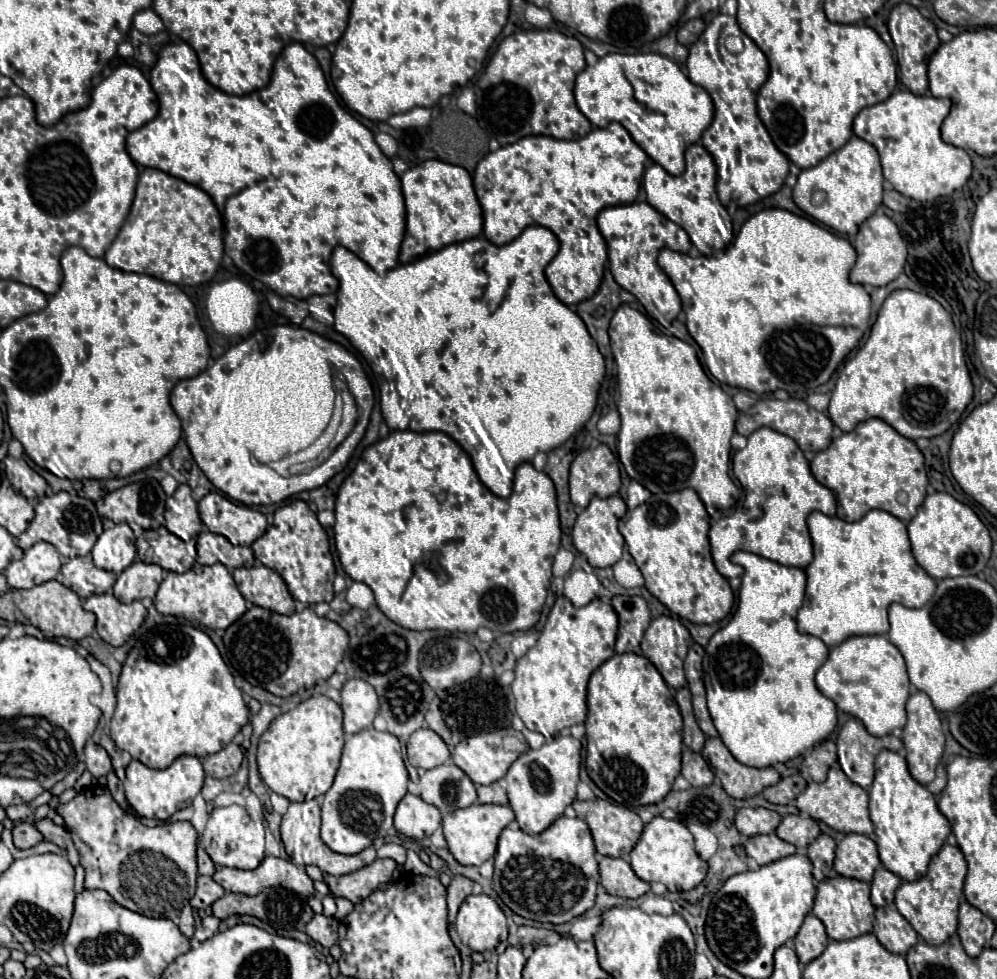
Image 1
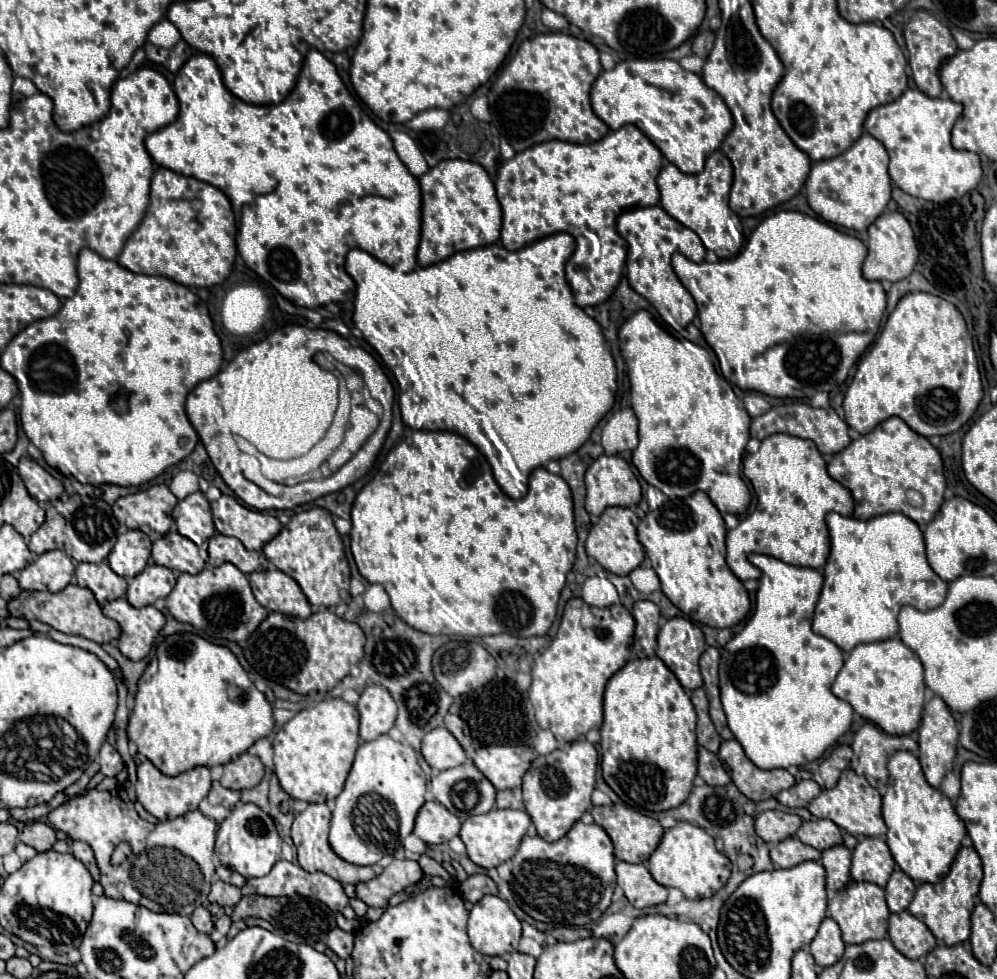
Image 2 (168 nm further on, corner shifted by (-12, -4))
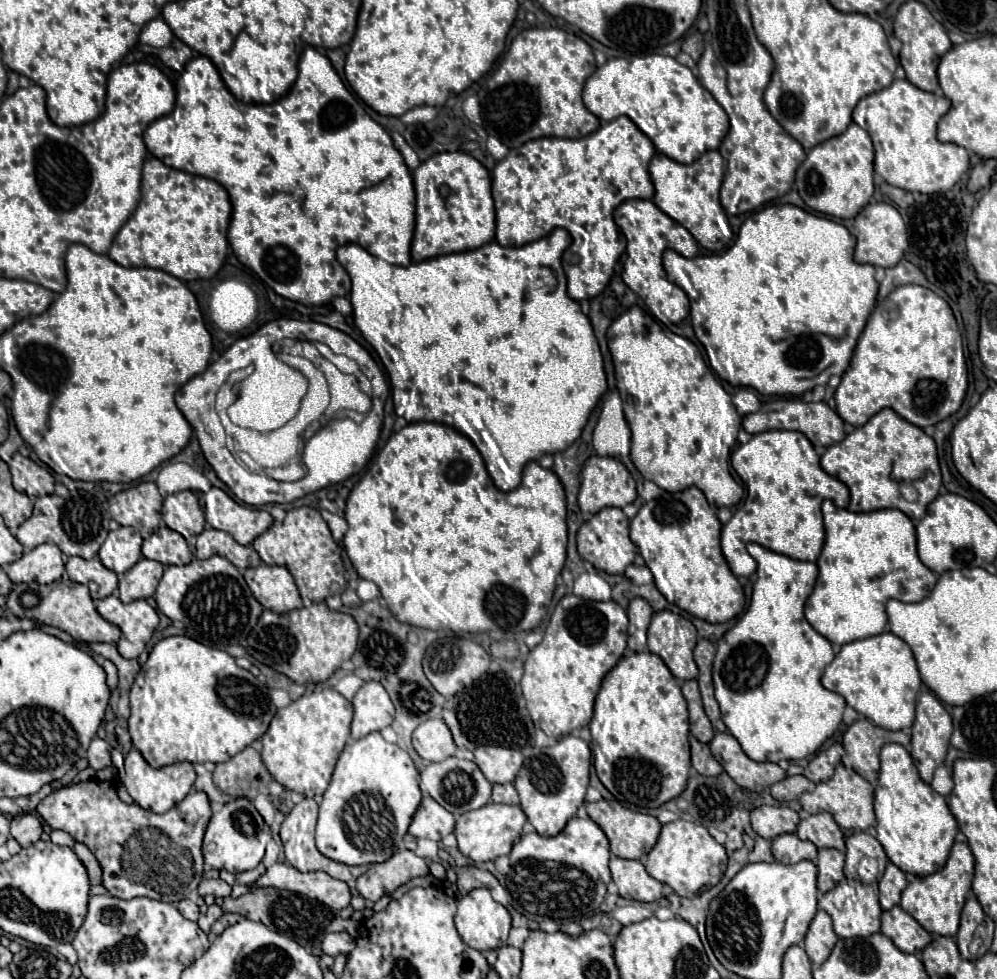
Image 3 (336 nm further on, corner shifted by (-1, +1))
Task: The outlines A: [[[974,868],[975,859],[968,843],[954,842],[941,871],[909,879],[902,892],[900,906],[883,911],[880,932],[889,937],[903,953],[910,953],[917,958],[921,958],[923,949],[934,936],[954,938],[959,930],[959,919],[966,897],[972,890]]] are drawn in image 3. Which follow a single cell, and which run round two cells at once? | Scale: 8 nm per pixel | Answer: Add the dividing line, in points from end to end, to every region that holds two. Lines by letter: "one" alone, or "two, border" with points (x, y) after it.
A: two, border (899, 906), (917, 921), (934, 935)

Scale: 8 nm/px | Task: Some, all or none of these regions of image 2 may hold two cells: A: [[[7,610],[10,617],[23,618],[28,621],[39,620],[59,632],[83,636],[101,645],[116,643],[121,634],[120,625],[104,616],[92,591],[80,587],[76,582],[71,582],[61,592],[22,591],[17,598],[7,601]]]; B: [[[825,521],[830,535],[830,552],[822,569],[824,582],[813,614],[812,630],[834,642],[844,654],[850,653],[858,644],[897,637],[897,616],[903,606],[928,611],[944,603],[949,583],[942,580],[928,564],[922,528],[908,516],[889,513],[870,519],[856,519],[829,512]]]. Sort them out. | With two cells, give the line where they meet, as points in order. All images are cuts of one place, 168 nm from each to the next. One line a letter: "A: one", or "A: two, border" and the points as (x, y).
A: one
B: one

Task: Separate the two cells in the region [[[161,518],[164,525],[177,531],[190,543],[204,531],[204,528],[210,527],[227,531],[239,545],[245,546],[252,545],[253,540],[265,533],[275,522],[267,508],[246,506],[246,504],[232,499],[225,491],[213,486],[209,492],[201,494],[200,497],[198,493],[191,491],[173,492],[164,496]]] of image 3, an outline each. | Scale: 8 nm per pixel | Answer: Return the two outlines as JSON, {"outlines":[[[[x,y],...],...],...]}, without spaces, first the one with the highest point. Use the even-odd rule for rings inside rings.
{"outlines":[[[[211,486],[209,492],[201,494],[200,497],[207,527],[227,531],[239,545],[252,545],[253,540],[265,533],[275,522],[267,508],[246,506],[246,504],[232,499],[218,487]]],[[[191,491],[173,492],[164,496],[161,518],[164,525],[177,531],[190,543],[207,527],[201,497]]]]}

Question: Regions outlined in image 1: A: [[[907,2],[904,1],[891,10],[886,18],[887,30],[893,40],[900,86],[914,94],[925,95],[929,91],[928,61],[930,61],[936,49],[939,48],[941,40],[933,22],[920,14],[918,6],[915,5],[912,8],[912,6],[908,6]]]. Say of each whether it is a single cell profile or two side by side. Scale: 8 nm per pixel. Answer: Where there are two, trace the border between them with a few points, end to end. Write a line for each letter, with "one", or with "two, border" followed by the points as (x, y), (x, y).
A: one

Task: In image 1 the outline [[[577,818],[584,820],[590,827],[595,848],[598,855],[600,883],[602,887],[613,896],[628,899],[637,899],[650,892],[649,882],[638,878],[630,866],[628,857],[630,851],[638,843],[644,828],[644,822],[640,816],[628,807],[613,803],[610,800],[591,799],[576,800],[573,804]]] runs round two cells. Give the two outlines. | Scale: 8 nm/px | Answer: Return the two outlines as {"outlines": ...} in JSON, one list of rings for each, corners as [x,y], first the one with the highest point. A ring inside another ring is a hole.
{"outlines":[[[[575,799],[571,806],[575,810],[576,817],[584,820],[590,827],[598,856],[629,857],[630,851],[638,843],[644,828],[644,822],[636,812],[628,809],[628,807],[604,799],[591,799],[582,802]]],[[[598,856],[600,883],[613,896],[637,899],[650,892],[649,882],[638,878],[630,866],[628,858]]]]}

